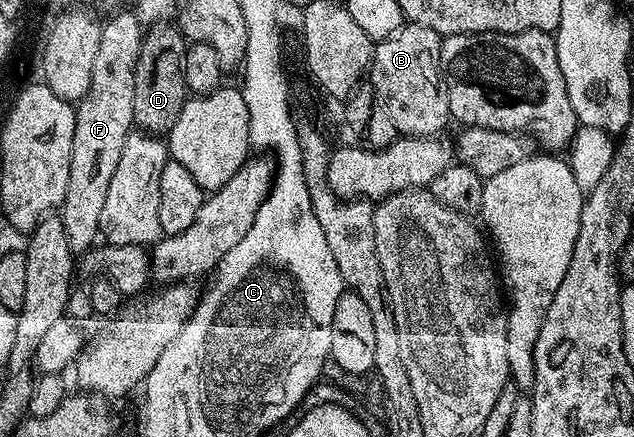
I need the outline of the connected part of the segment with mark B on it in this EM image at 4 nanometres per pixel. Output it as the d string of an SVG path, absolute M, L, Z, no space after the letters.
M407 22L401 28L397 28L397 32L374 43L369 67L369 85L379 97L379 103L383 105L385 112L389 112L400 135L408 138L433 138L442 135L447 122L452 121L445 85L445 70L439 65L443 39L444 35L433 32L433 28L425 28L416 22Z

